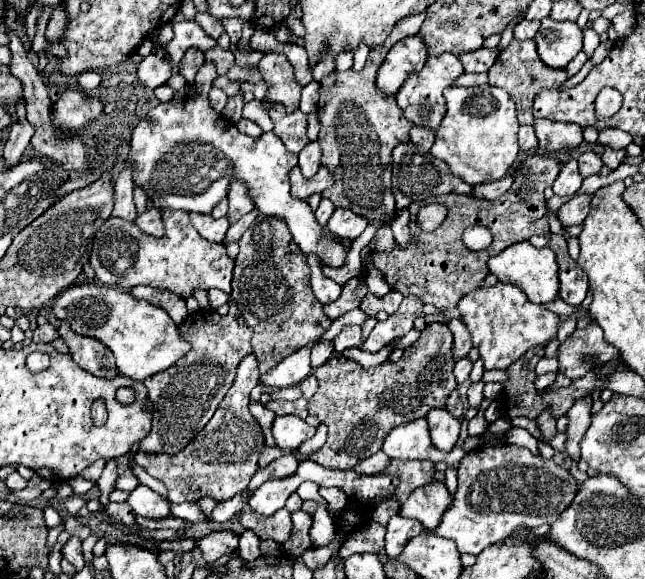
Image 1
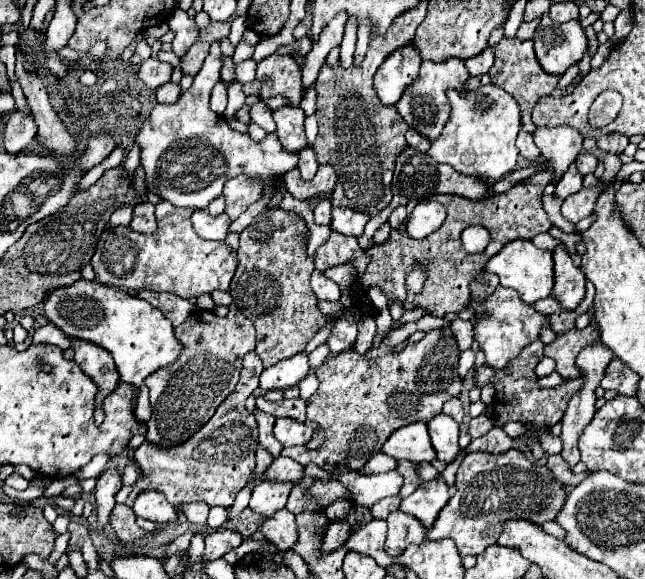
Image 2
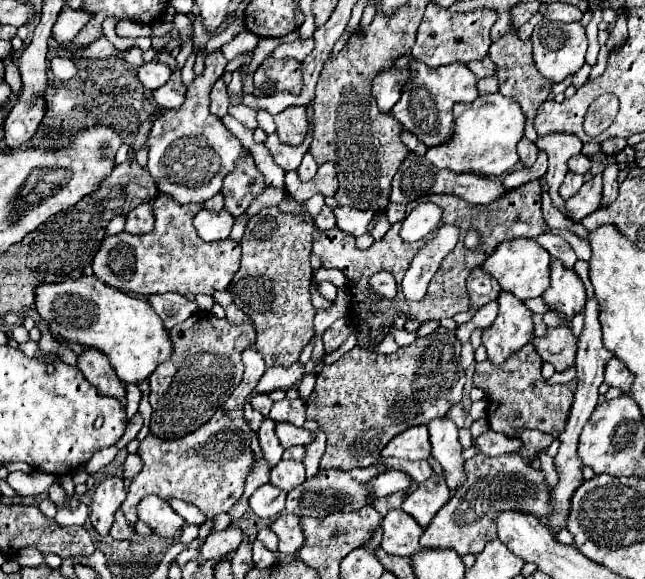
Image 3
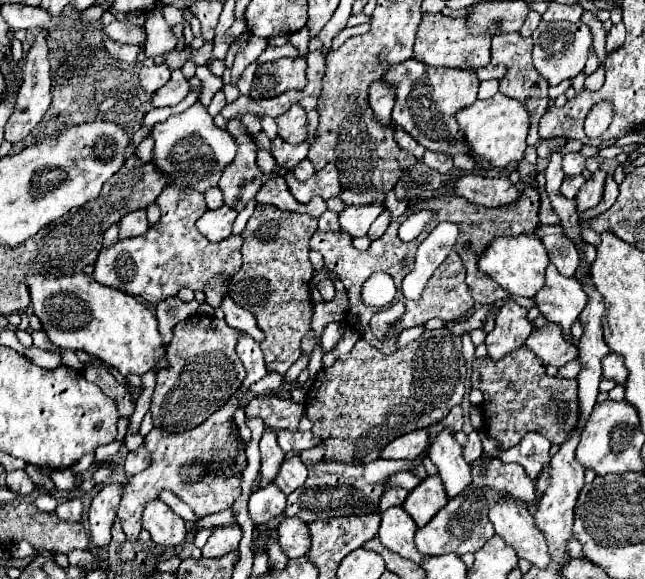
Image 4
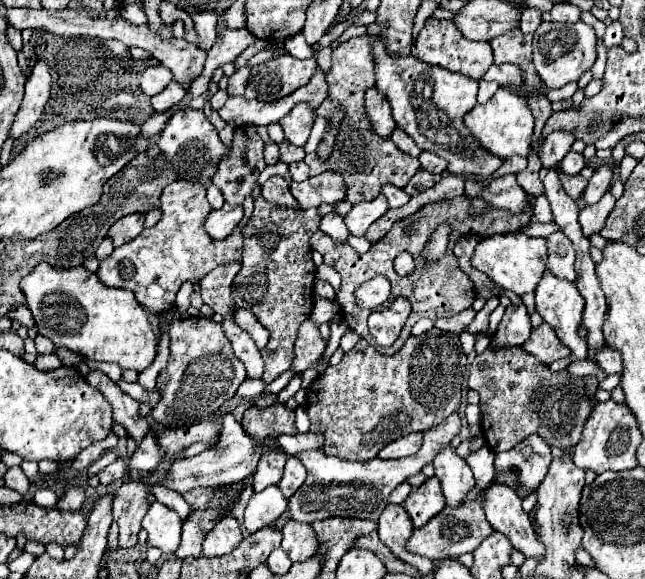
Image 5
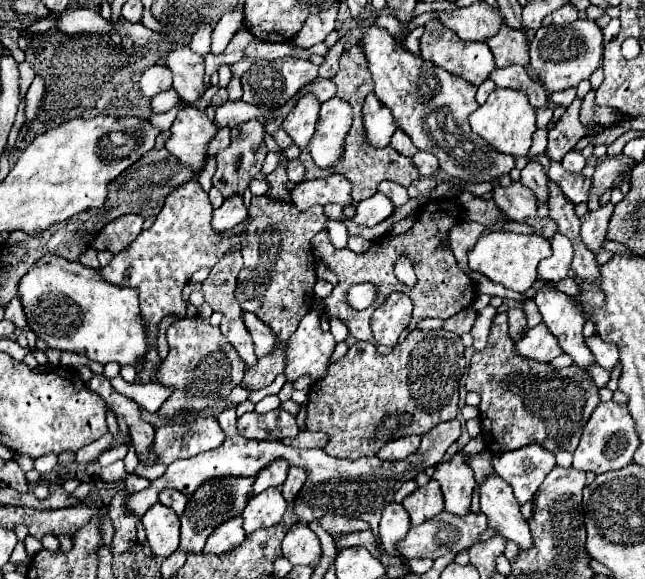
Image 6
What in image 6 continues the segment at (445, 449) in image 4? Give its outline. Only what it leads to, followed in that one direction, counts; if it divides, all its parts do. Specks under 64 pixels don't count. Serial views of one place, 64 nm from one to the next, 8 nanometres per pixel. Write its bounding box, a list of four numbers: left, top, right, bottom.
[432,458,476,514]

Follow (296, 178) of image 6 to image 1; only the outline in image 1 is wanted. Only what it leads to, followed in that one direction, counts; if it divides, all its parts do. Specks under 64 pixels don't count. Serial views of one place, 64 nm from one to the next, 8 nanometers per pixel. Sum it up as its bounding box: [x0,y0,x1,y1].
[298,142,322,178]

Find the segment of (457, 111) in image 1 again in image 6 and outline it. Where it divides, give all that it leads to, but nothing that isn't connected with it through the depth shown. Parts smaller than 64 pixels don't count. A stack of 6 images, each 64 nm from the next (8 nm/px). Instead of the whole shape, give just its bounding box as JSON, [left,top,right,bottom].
[412,88,536,176]

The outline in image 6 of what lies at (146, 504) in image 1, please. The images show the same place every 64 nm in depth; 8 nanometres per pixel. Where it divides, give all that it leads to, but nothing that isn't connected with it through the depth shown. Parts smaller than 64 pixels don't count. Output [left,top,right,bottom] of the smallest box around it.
[142,504,180,556]

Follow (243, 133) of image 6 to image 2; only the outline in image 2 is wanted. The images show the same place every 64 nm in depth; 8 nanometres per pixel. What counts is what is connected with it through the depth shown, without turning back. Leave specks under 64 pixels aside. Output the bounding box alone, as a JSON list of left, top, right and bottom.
[224,178,260,220]

